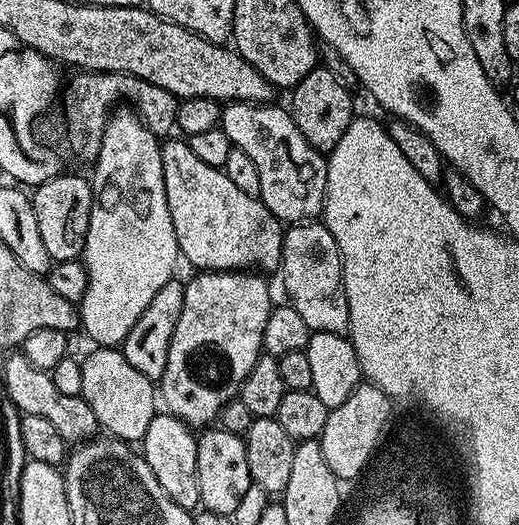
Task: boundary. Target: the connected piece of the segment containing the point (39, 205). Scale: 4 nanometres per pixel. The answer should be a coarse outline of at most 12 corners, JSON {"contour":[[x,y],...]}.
{"contour":[[60,174],[30,193],[52,261],[82,257],[95,195]]}

